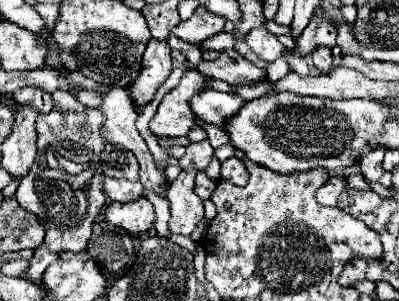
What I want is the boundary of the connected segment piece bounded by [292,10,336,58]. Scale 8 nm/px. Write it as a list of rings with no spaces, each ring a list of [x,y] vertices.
[[[316,10],[310,24],[304,28],[300,38],[296,40],[296,46],[292,52],[294,52],[294,56],[306,58],[314,48],[320,48],[320,46],[328,46],[328,48],[336,46],[336,24],[330,22],[328,18],[324,18]]]

